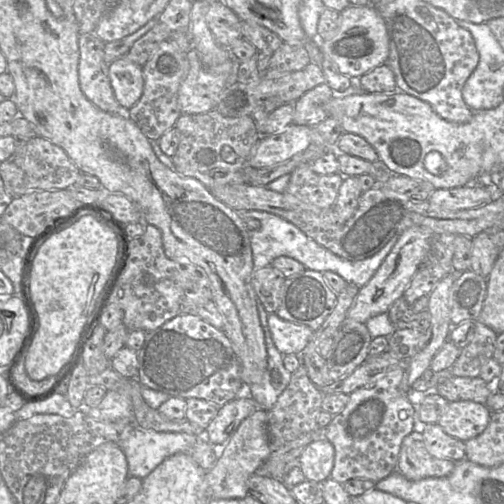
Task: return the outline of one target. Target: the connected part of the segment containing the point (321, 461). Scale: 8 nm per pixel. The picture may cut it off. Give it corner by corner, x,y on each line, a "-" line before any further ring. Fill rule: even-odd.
325,437
311,442
300,455
297,464
305,478
323,482
330,478
334,467
335,449

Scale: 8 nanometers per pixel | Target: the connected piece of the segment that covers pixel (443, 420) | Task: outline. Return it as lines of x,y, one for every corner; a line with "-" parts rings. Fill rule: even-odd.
473,401
449,402
437,424
449,436
466,442
486,429
491,412
486,405

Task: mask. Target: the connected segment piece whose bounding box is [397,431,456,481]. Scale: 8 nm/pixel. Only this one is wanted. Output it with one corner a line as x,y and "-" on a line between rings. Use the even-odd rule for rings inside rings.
417,431
406,436
401,444
397,470
408,480
418,481
425,478
448,476
456,462
437,459
429,454
424,438

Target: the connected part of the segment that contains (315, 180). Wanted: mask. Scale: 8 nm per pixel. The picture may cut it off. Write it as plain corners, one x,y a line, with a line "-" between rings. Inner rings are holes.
304,164
290,173
285,193
304,203
327,209
334,206
343,180
344,176
340,173
319,175
309,164

